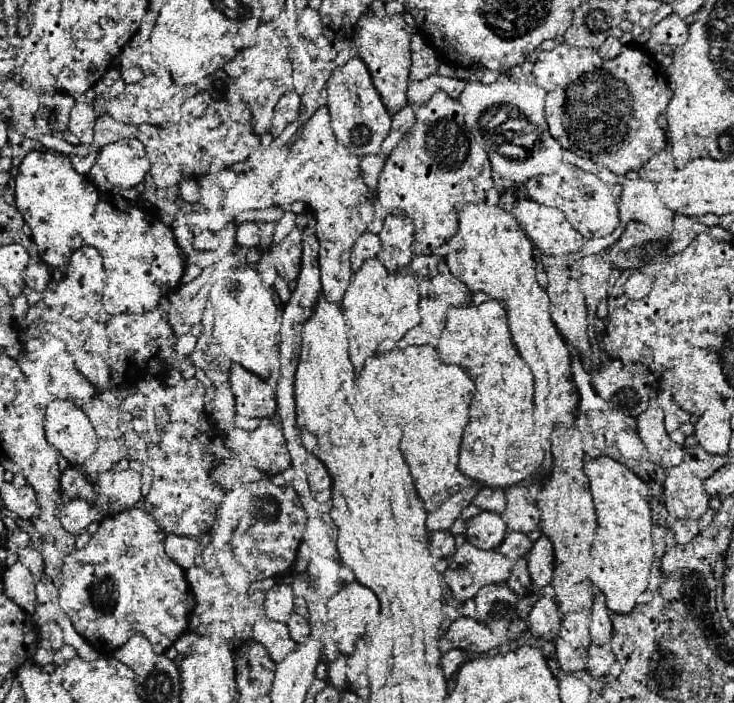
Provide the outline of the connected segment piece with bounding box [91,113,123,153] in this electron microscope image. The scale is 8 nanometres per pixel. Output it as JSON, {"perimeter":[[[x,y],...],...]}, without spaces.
{"perimeter":[[[101,113],[95,121],[95,139],[93,139],[93,153],[97,153],[103,145],[111,143],[113,139],[123,137],[123,123],[117,123],[111,119],[109,113]]]}

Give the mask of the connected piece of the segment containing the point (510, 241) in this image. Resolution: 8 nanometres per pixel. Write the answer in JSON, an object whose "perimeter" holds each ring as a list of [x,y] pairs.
{"perimeter":[[[469,203],[459,211],[459,227],[453,237],[447,241],[449,253],[445,257],[445,263],[449,265],[451,273],[465,285],[469,285],[473,291],[485,291],[489,297],[501,301],[507,309],[509,329],[513,335],[513,341],[519,349],[519,355],[523,361],[533,369],[535,373],[535,417],[533,417],[533,429],[537,439],[543,447],[549,447],[549,435],[555,425],[559,423],[573,423],[575,411],[579,403],[579,395],[575,391],[575,385],[571,381],[571,345],[563,339],[559,329],[551,321],[551,301],[549,293],[539,287],[537,283],[537,260],[534,255],[535,245],[529,241],[529,235],[521,229],[517,219],[509,215],[499,205],[487,205],[487,203]]]}

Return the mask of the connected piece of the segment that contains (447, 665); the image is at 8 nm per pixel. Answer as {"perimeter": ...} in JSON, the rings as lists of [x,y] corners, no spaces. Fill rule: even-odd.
{"perimeter":[[[449,649],[443,657],[441,657],[441,665],[445,669],[447,675],[453,675],[459,665],[462,665],[465,662],[465,652],[461,649]]]}

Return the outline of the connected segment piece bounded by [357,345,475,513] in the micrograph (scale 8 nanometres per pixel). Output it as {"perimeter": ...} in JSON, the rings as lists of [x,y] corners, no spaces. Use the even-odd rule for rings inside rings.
{"perimeter":[[[415,345],[405,349],[391,349],[385,353],[373,353],[365,365],[359,369],[357,387],[361,393],[365,393],[369,399],[377,401],[381,409],[403,427],[405,435],[401,441],[401,451],[411,467],[411,473],[417,481],[417,491],[425,501],[427,511],[435,511],[449,495],[461,489],[469,489],[473,485],[471,477],[465,477],[465,473],[459,471],[457,459],[461,451],[461,435],[469,421],[469,409],[471,399],[475,393],[475,381],[471,373],[461,365],[447,365],[441,361],[437,349],[433,345]]]}

